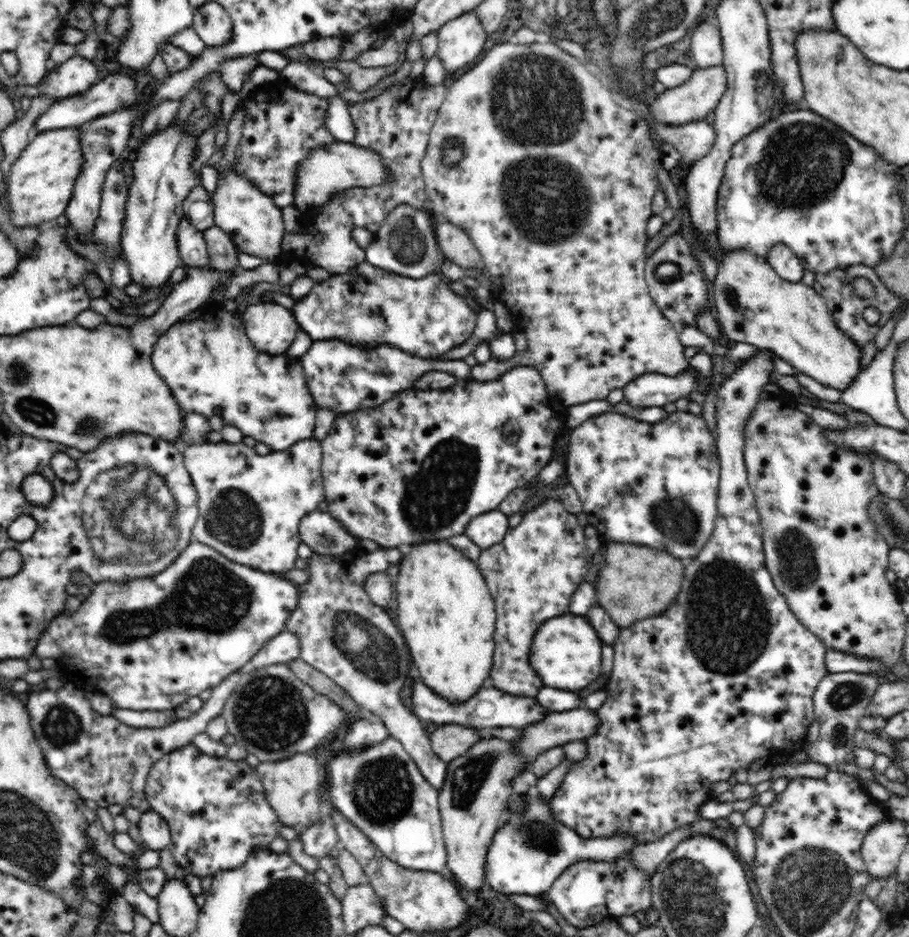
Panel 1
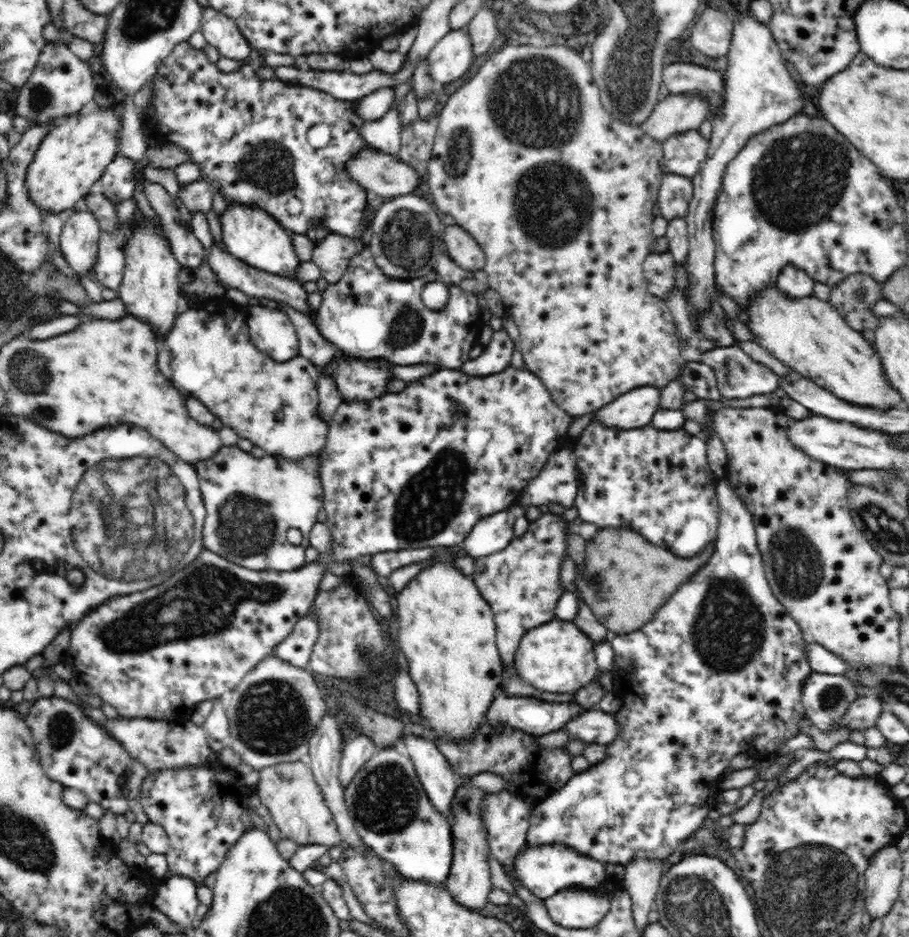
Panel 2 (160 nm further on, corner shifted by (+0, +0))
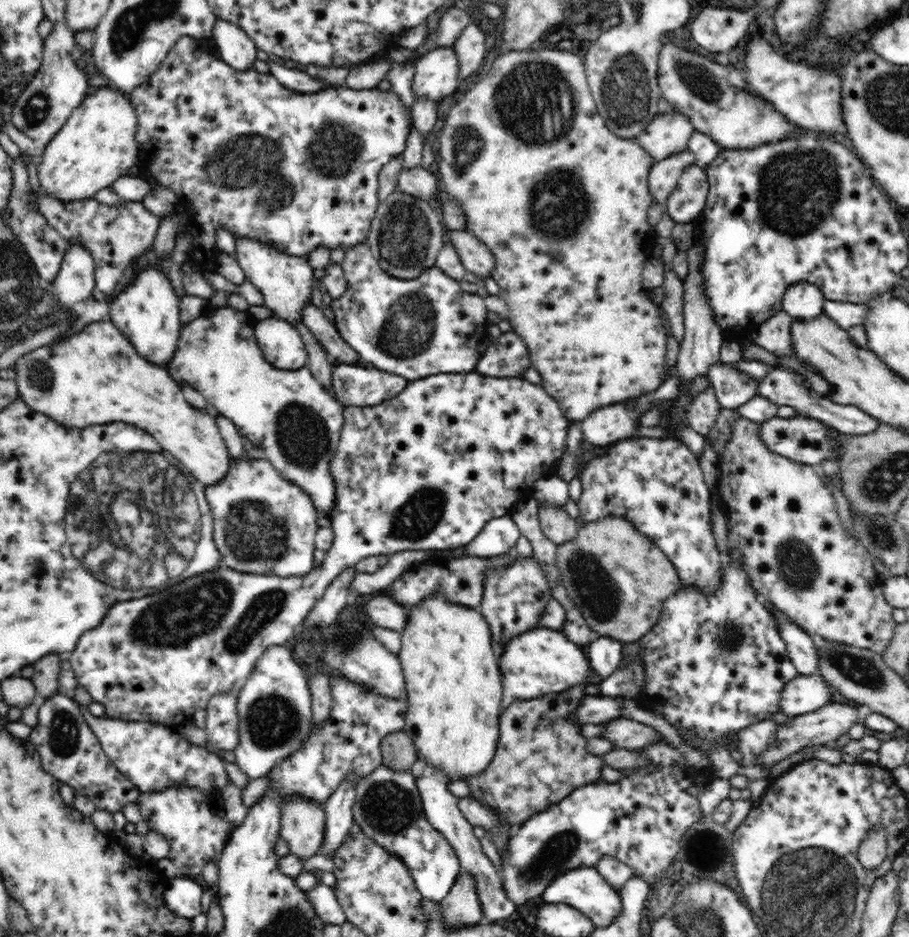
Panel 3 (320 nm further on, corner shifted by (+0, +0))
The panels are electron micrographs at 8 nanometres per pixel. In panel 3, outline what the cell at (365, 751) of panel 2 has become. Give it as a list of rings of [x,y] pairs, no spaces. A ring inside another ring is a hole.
[[[350,774],[340,782],[336,792],[322,806],[326,813],[326,824],[321,849],[326,856],[334,856],[346,840],[348,830],[354,826],[352,806],[356,802],[355,788],[356,782]]]

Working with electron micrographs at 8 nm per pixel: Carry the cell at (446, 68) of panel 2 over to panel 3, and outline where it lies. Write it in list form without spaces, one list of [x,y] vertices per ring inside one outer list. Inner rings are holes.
[[[438,46],[428,51],[416,64],[411,89],[414,98],[440,102],[450,96],[460,83],[458,57],[453,46]]]

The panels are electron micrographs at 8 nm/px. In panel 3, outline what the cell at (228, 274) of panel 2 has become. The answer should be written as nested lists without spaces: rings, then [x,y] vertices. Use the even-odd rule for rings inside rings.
[[[308,302],[306,308],[302,310],[301,322],[314,333],[314,337],[324,347],[331,360],[337,360],[340,364],[354,365],[360,359],[360,355],[346,344],[336,325],[324,315],[320,307]]]

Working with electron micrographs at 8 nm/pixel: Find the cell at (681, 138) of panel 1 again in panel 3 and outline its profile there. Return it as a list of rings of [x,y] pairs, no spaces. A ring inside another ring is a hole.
[[[689,150],[676,152],[664,160],[660,160],[651,166],[648,186],[652,201],[656,204],[665,204],[674,190],[680,175],[694,163],[696,157]]]

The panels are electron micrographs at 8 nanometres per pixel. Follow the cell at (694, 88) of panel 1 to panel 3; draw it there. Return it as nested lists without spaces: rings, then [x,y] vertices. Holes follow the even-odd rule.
[[[672,110],[670,114],[658,114],[636,139],[656,163],[676,152],[687,150],[694,131],[687,116]]]

